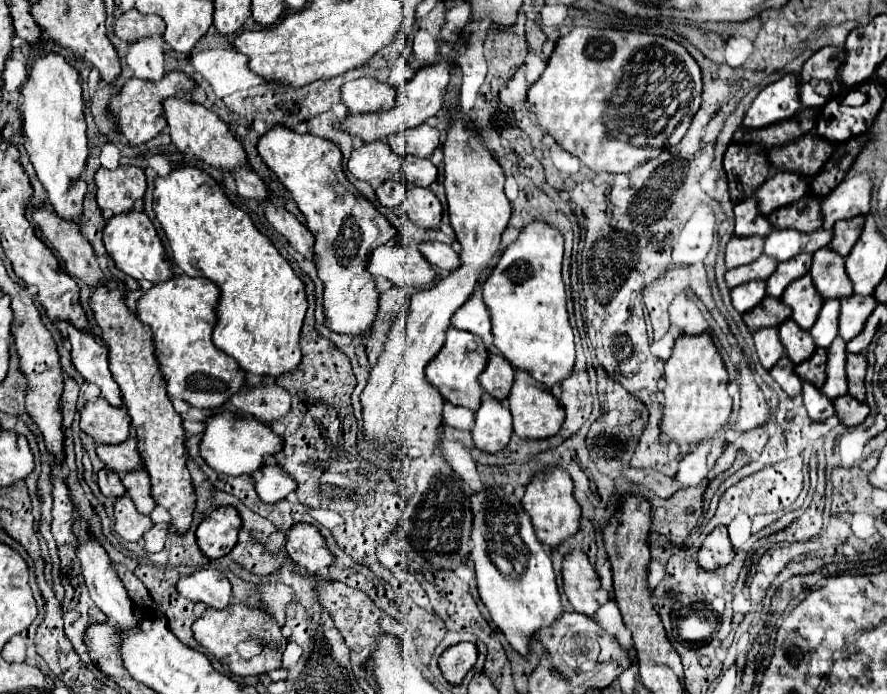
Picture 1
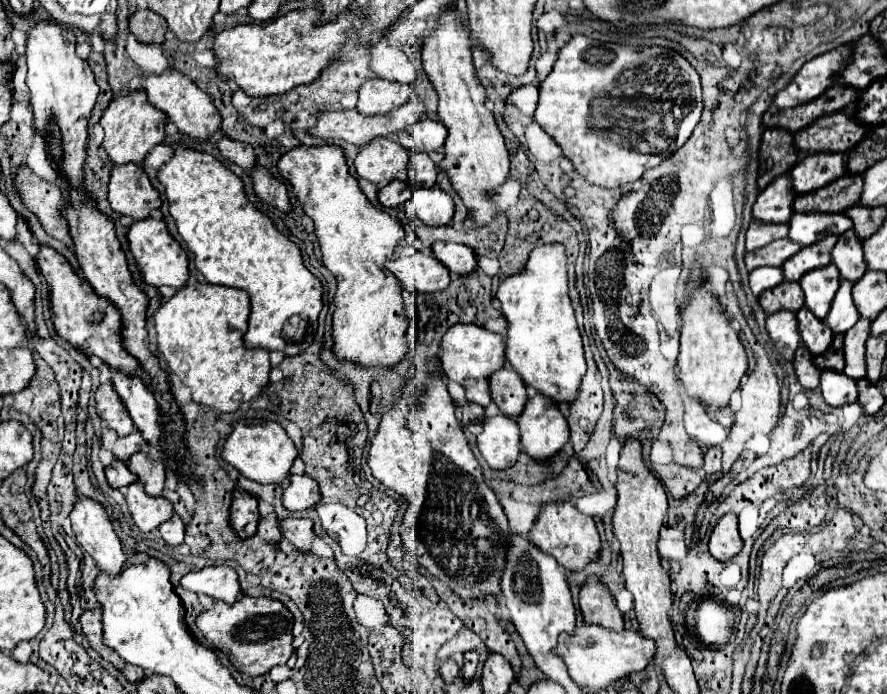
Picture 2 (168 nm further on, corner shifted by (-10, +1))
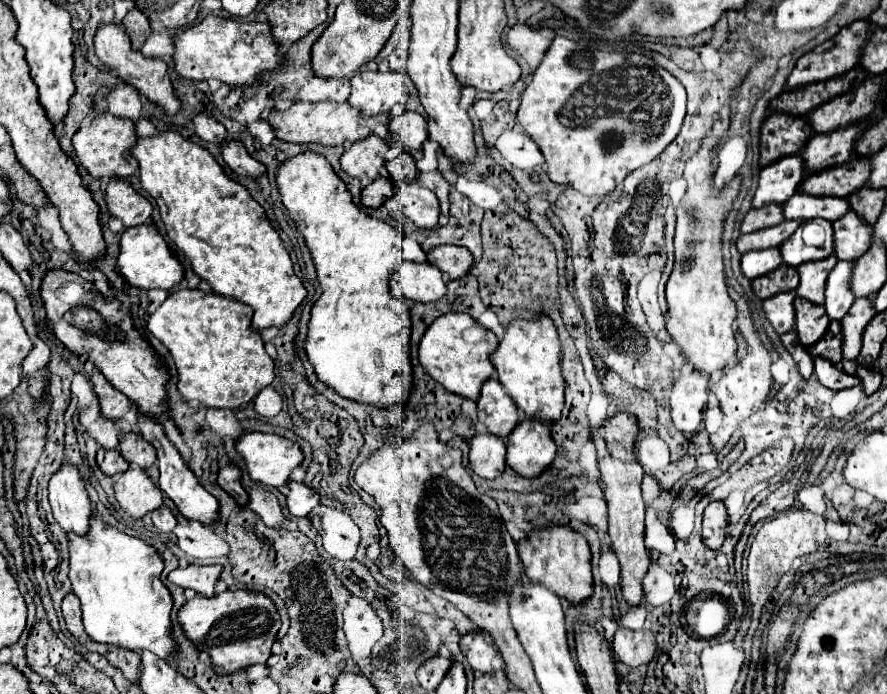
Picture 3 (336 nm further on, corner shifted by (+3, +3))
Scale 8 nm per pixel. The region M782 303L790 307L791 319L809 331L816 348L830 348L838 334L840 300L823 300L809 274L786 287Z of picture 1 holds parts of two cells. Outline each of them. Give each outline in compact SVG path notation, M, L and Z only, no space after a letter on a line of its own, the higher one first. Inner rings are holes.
M809 274L790 283L782 293L781 301L790 307L791 319L806 331L816 323L824 303Z
M824 300L822 310L819 311L816 323L809 329L816 348L830 348L838 334L840 300Z

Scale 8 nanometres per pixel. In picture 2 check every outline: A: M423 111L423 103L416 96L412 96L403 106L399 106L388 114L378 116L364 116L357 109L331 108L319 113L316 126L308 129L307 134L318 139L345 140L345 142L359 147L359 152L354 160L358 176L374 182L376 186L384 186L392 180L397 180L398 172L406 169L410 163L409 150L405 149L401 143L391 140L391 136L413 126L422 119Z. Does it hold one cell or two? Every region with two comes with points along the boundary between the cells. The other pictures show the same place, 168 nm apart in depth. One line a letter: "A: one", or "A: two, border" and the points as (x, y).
A: two, border (390, 137), (374, 137), (360, 148)

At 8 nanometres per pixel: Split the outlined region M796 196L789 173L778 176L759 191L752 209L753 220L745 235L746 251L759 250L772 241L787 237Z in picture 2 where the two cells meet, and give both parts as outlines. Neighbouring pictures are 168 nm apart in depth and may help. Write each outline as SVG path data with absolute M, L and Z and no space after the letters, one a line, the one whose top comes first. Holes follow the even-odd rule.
M789 173L778 176L764 190L759 191L752 209L753 219L776 225L789 223L792 213L795 213L793 203L796 196Z
M753 219L746 231L746 251L759 250L762 246L767 246L770 242L785 238L788 235L789 223L779 225L773 222L761 222Z

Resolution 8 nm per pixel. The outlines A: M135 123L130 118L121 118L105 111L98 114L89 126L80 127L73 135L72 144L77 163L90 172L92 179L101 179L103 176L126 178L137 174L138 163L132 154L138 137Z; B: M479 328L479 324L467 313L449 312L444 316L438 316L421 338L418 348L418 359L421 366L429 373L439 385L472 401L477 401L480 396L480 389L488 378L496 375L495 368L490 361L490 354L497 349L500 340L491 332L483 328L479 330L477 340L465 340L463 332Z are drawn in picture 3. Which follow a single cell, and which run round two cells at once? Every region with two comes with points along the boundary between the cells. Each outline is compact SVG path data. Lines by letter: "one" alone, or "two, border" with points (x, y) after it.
A: one
B: one

